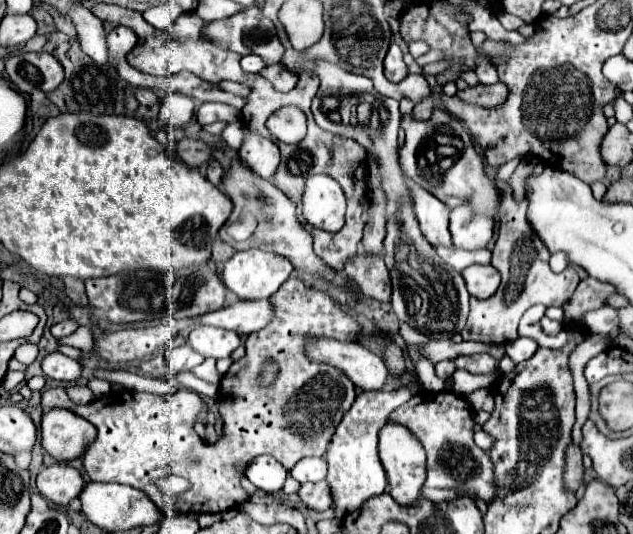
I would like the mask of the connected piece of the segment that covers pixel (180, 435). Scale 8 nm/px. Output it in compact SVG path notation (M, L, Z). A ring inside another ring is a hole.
M289 278L281 284L269 300L273 304L273 318L263 330L247 338L245 348L249 348L249 360L241 358L239 362L233 362L221 380L217 402L219 416L223 420L223 434L213 446L201 442L193 430L203 400L191 390L177 390L169 396L135 390L109 392L85 406L75 406L65 388L51 388L43 392L43 412L51 408L65 408L89 420L97 428L97 438L83 456L85 472L93 482L117 482L139 488L161 512L163 500L171 500L175 514L227 512L231 508L239 508L247 500L247 492L241 488L239 480L241 470L245 470L247 464L237 462L237 452L239 458L243 456L247 460L271 454L287 470L291 470L305 456L323 456L327 452L327 444L331 442L337 424L355 400L353 382L335 368L309 362L301 352L301 344L305 342L305 336L355 340L357 324L333 302L331 296L305 288L297 278ZM267 356L279 364L279 376L273 386L261 388L257 384L257 376ZM303 404L309 404L309 424L307 408ZM169 474L185 476L193 482L193 488L173 498L151 486L157 476Z

